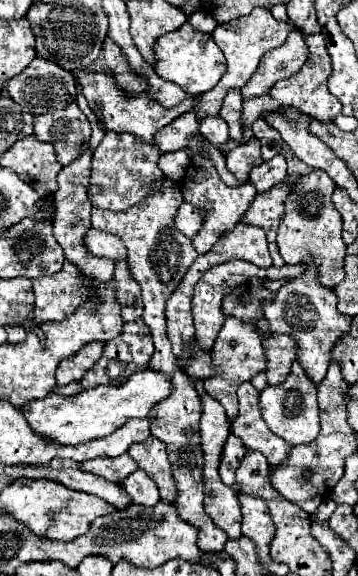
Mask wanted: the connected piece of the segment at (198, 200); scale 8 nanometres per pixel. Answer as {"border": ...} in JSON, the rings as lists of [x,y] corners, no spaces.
{"border":[[[192,158],[192,166],[186,172],[186,182],[182,184],[182,194],[188,204],[192,204],[198,210],[204,210],[202,228],[192,238],[196,252],[204,254],[218,242],[218,238],[222,234],[228,234],[228,230],[232,230],[242,220],[242,216],[246,214],[246,210],[250,208],[250,204],[256,196],[256,188],[250,182],[246,182],[238,188],[230,188],[220,180],[220,176],[216,174],[216,170],[214,170],[212,162],[208,162],[208,158]]]}

